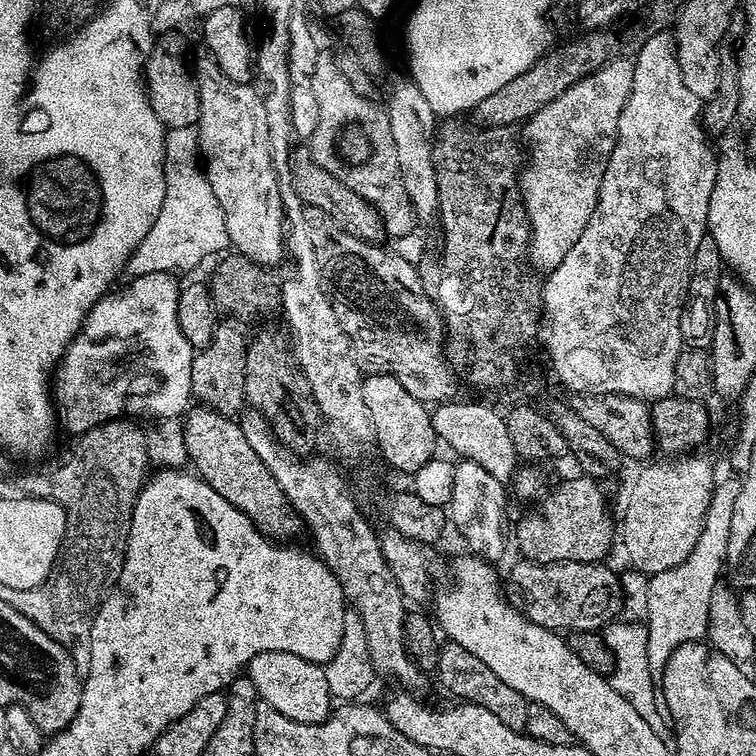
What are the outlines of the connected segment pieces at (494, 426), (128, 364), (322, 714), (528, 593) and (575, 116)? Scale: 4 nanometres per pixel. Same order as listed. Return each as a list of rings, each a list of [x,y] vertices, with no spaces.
[[[451,400],[439,403],[432,412],[432,425],[437,437],[444,441],[461,459],[482,466],[503,483],[509,483],[520,466],[520,459],[510,437],[507,419],[486,404]]]
[[[171,272],[147,273],[145,276],[137,275],[135,278],[129,279],[130,282],[121,292],[117,290],[109,291],[107,296],[92,308],[88,314],[87,320],[84,321],[82,331],[72,340],[68,351],[64,353],[64,359],[60,361],[54,373],[54,407],[58,413],[59,423],[62,428],[68,432],[73,432],[73,437],[79,438],[85,432],[91,430],[94,426],[105,424],[111,420],[121,418],[140,418],[136,416],[149,416],[152,422],[161,420],[170,420],[180,418],[188,412],[190,405],[193,403],[194,397],[191,388],[191,364],[194,355],[194,349],[186,335],[182,332],[182,326],[179,325],[179,298],[182,289],[181,282],[176,280],[177,277]]]
[[[260,651],[248,663],[246,675],[254,685],[257,697],[292,721],[321,724],[334,711],[334,697],[325,665],[315,664],[286,651]]]
[[[522,559],[508,572],[510,578],[510,596],[522,613],[536,625],[552,631],[578,632],[601,631],[623,611],[623,592],[617,571],[608,568],[605,563],[570,562],[536,564],[532,560]]]
[[[620,59],[609,60],[597,72],[570,86],[566,94],[554,98],[554,102],[546,102],[546,106],[542,106],[542,110],[538,110],[538,114],[534,114],[523,125],[522,131],[528,135],[528,148],[526,144],[526,163],[522,168],[522,199],[532,225],[530,263],[533,269],[541,273],[552,272],[560,265],[562,258],[570,254],[570,246],[582,238],[582,232],[586,230],[596,209],[602,178],[616,145],[618,118],[622,118],[622,110],[630,98],[634,82],[633,61]]]

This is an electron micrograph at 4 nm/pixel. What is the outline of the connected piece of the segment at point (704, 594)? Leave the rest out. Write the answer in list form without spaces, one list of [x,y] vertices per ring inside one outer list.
[[[716,488],[707,510],[701,538],[692,554],[674,569],[649,577],[646,610],[648,662],[656,680],[663,677],[668,658],[678,645],[701,641],[707,635],[710,598],[727,561],[735,505],[735,495],[722,496],[722,490]]]

